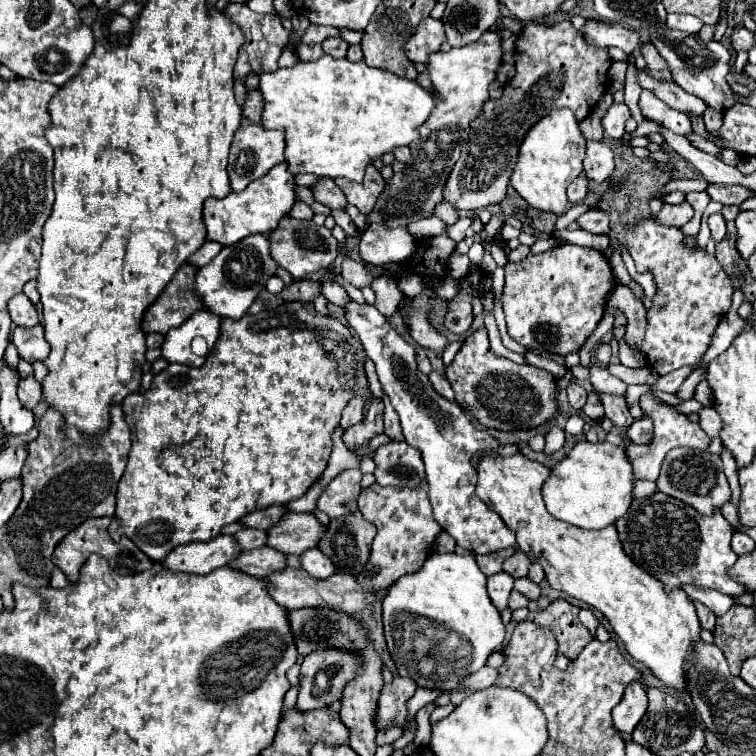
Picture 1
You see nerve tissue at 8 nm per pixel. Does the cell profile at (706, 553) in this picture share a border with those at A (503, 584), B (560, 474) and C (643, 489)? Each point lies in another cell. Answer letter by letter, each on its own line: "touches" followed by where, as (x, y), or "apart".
A: apart
B: touches (625, 513)
C: touches (646, 496)

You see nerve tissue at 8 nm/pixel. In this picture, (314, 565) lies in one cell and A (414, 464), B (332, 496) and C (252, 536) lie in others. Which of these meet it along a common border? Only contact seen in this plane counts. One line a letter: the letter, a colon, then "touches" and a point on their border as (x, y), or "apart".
A: apart
B: apart
C: apart

